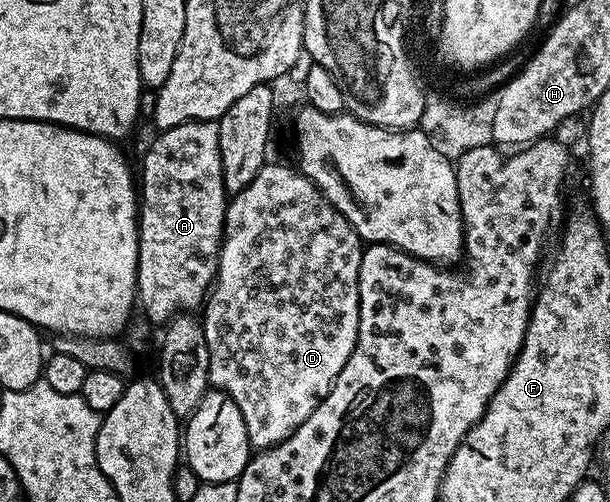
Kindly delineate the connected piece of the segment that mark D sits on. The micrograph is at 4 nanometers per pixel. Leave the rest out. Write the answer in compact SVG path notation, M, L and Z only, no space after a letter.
M268 162L263 169L245 186L245 190L234 193L230 197L227 206L227 217L223 223L223 243L219 246L219 265L215 271L215 279L205 297L202 305L201 323L205 334L205 346L209 346L209 378L208 385L220 392L227 392L233 402L237 402L237 410L241 410L241 418L245 418L245 434L249 434L249 442L252 449L262 450L277 446L329 394L333 382L337 382L337 374L349 362L349 354L353 354L357 342L357 330L359 329L359 275L361 274L361 258L365 244L360 240L357 230L341 212L329 203L327 198L320 194L319 188L298 167L287 164L274 164Z

